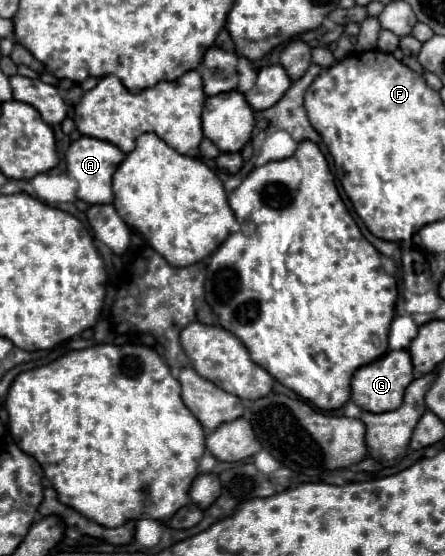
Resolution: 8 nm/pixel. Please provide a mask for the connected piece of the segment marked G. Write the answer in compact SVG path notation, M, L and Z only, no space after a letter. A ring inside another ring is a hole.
M389 350L385 356L377 358L375 362L361 366L351 382L351 390L353 396L351 400L369 412L389 412L401 406L403 402L403 394L405 388L411 384L413 380L413 364L411 364L411 356L407 350Z

